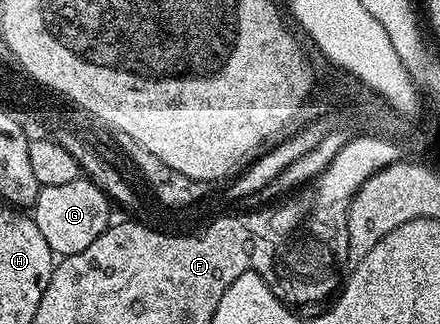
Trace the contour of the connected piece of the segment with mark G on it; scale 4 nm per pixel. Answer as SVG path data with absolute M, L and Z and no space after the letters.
M86 176L72 180L69 184L53 184L40 189L33 207L35 229L41 232L45 244L59 256L81 254L101 232L105 232L111 218L112 203L101 188Z

